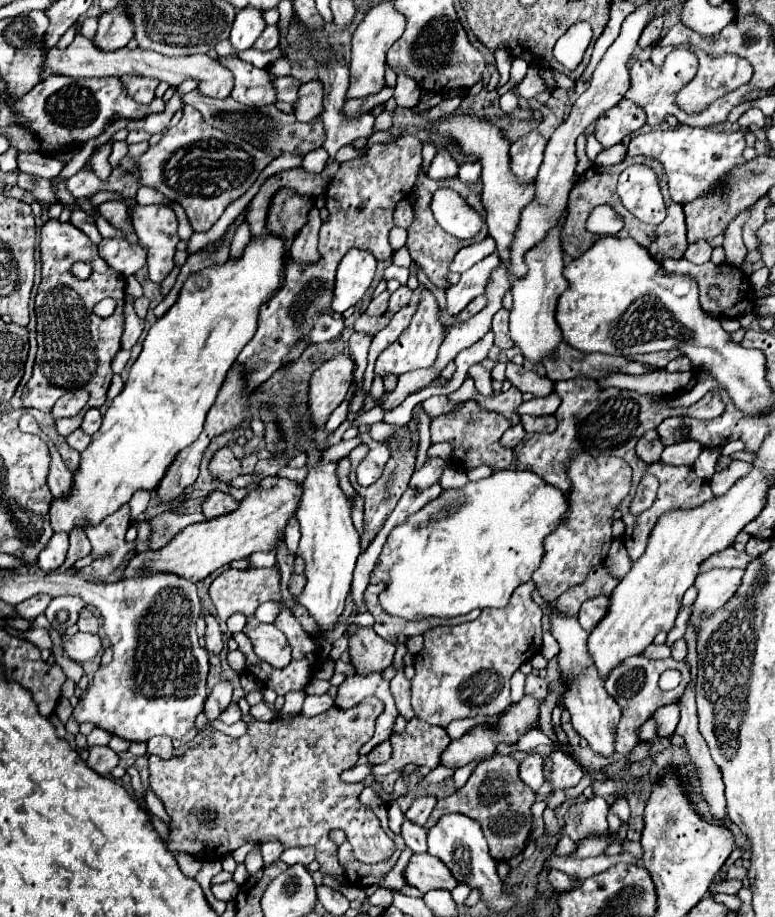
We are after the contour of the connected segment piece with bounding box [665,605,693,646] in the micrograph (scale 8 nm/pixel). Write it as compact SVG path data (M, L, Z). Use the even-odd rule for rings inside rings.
M689 605L679 612L678 617L675 620L674 628L667 635L666 645L671 646L677 639L683 638L692 608L693 605Z

